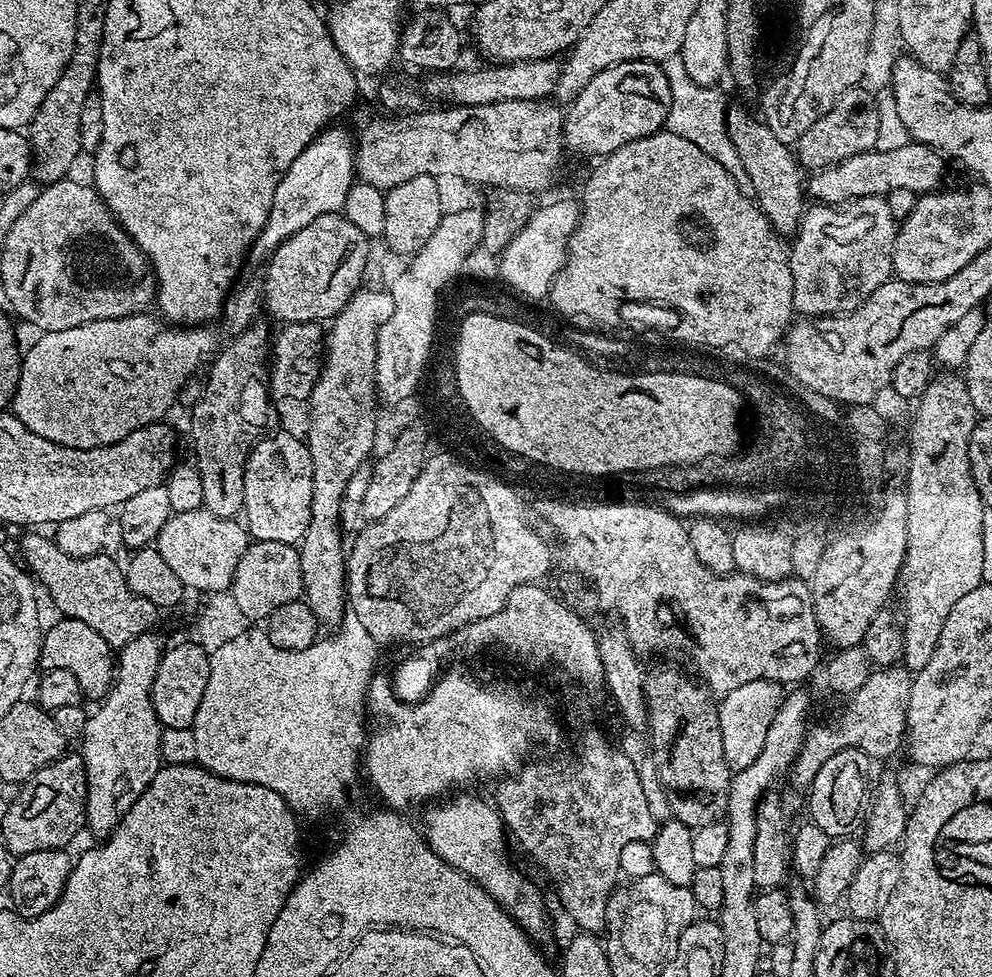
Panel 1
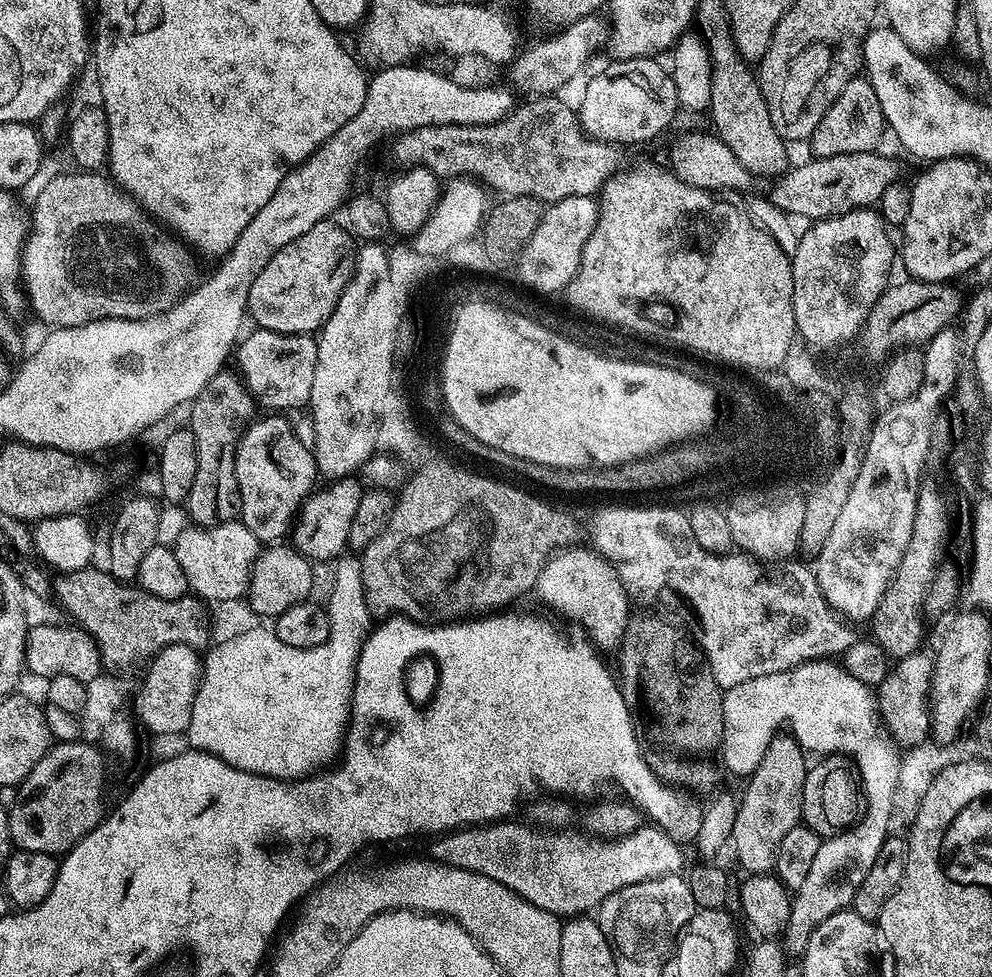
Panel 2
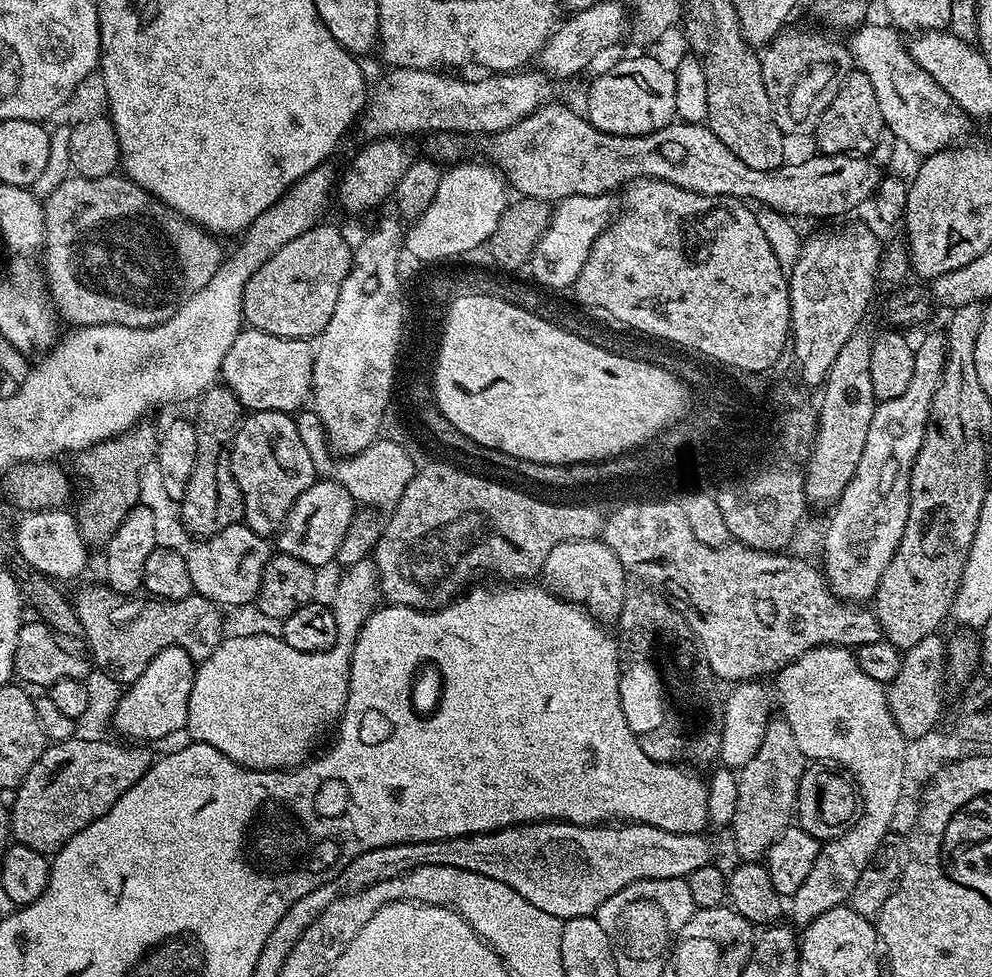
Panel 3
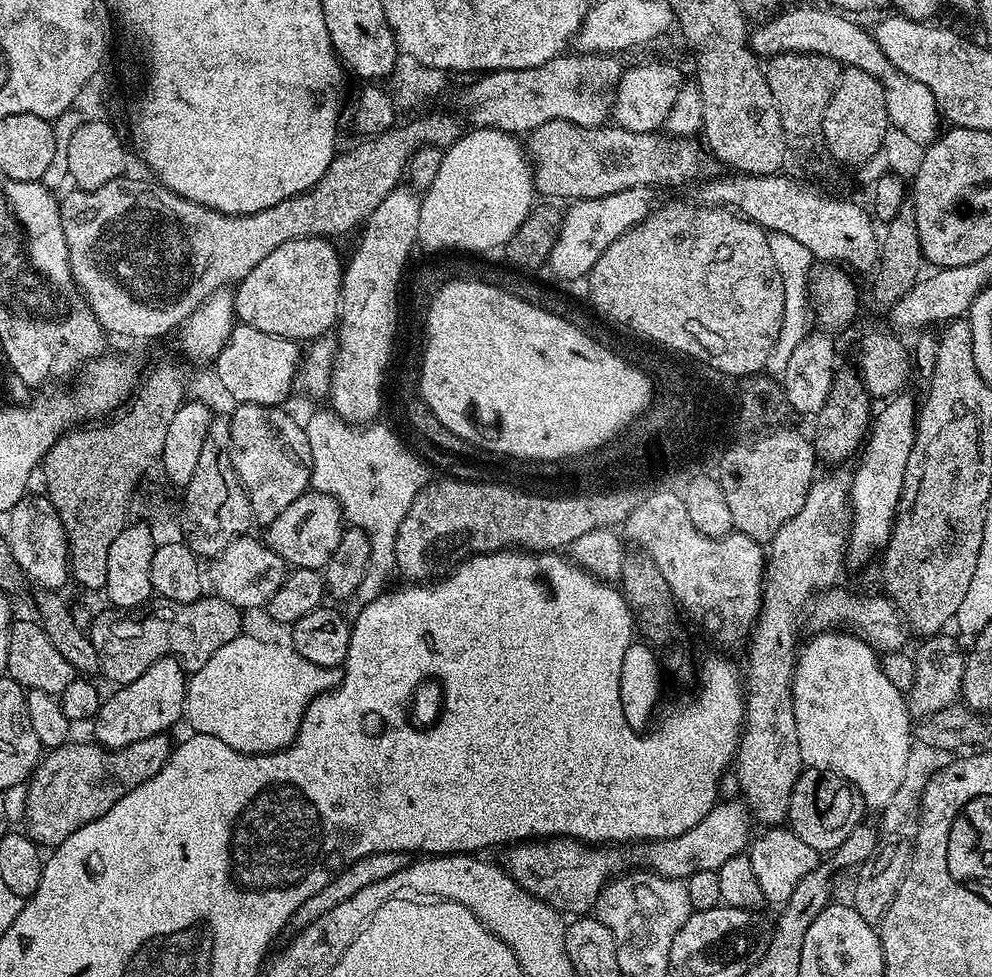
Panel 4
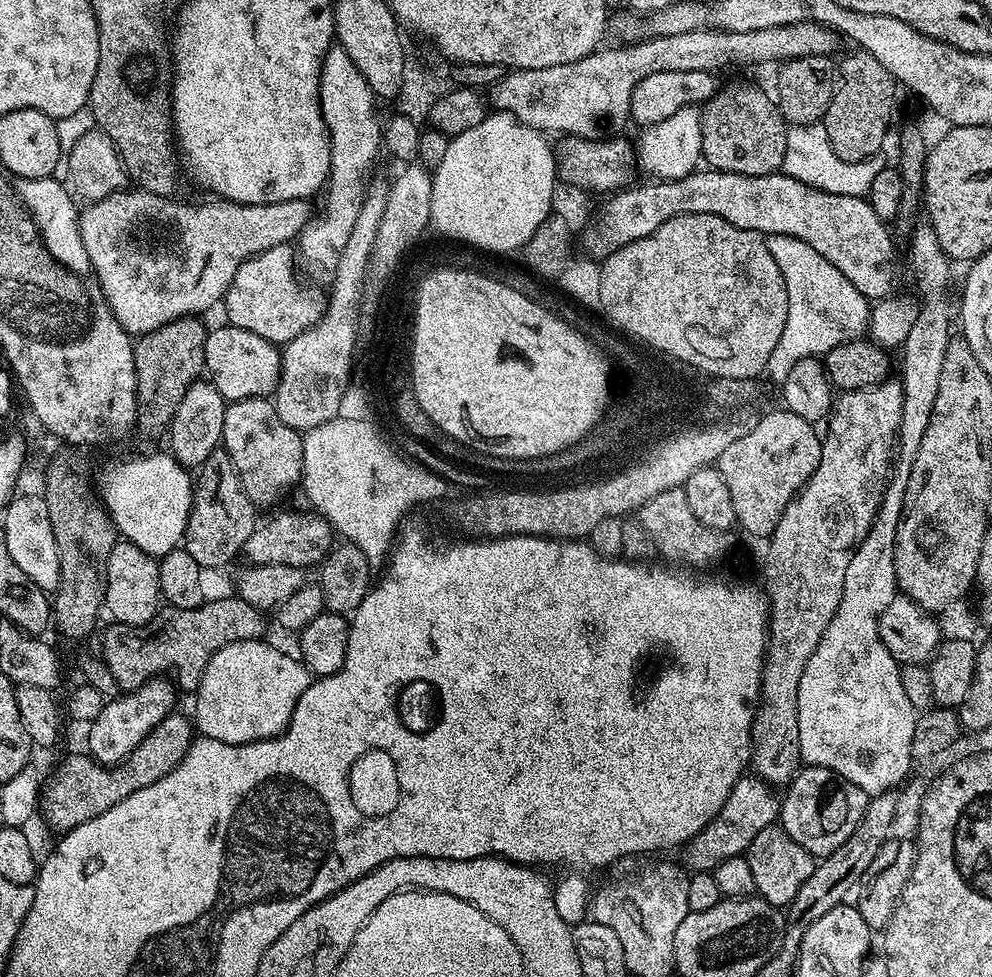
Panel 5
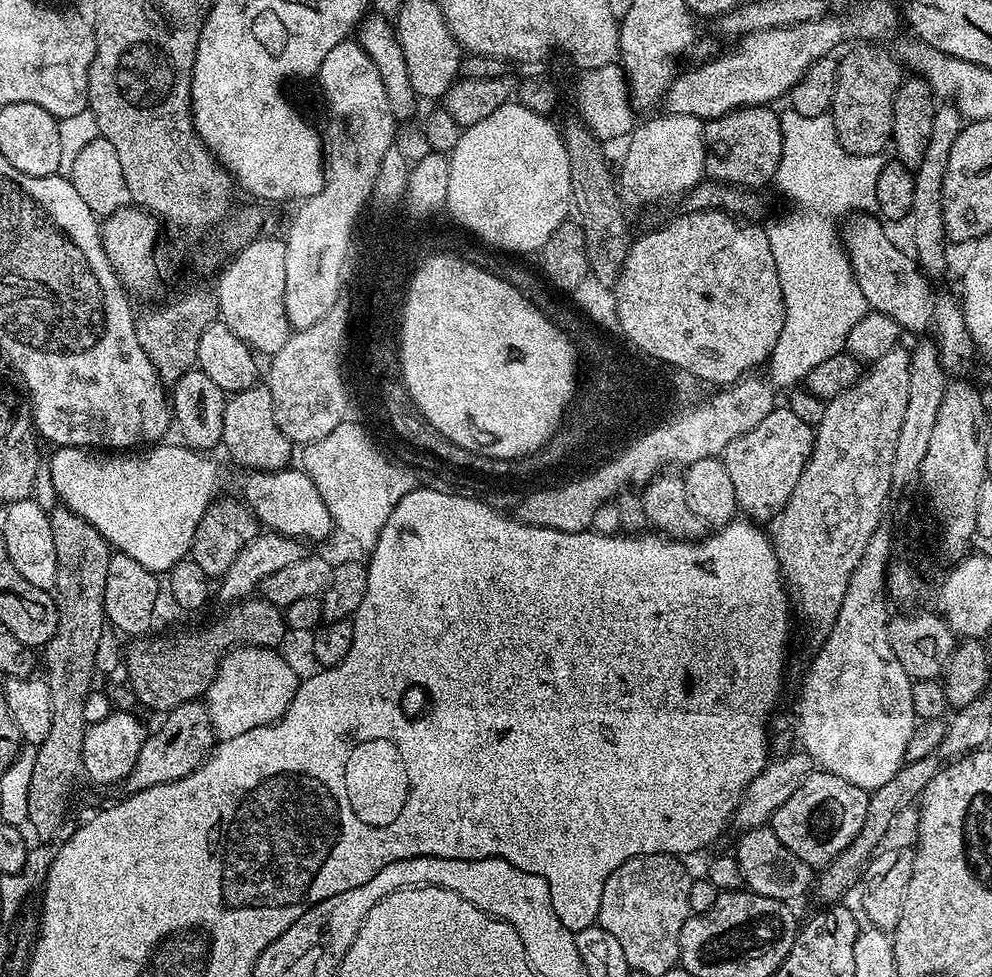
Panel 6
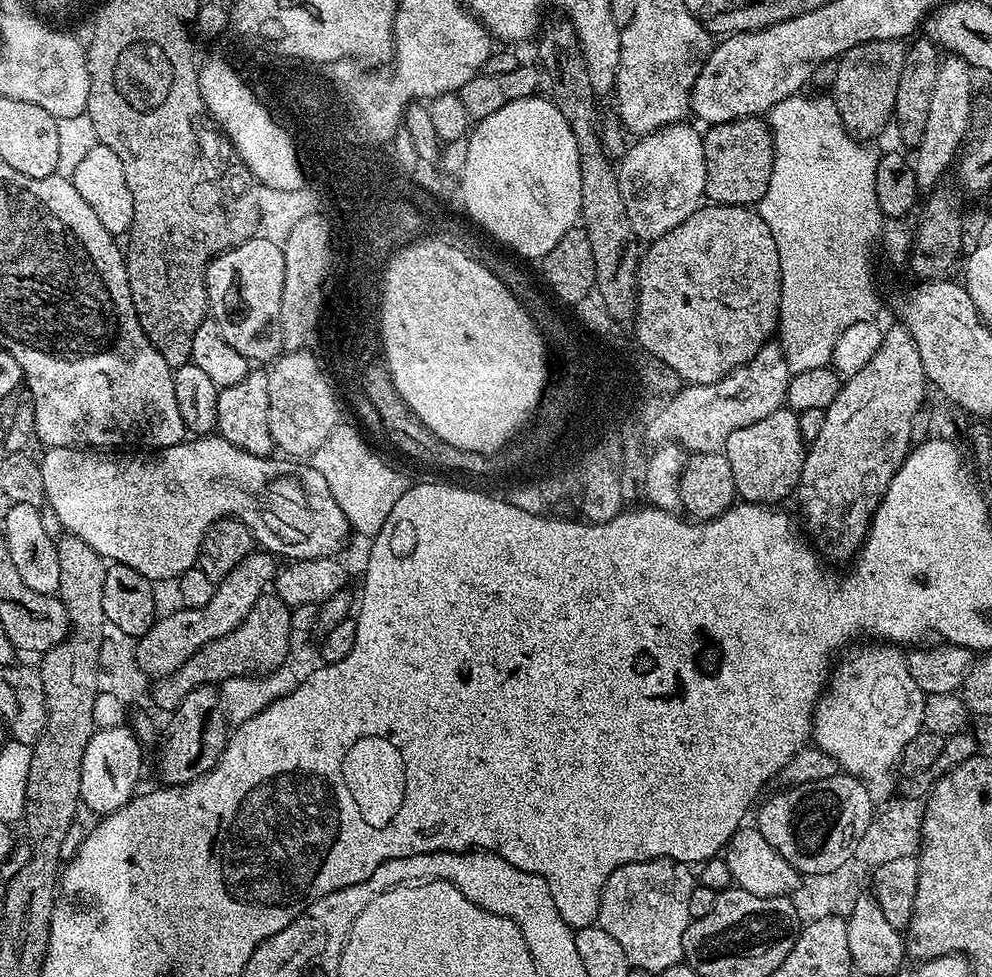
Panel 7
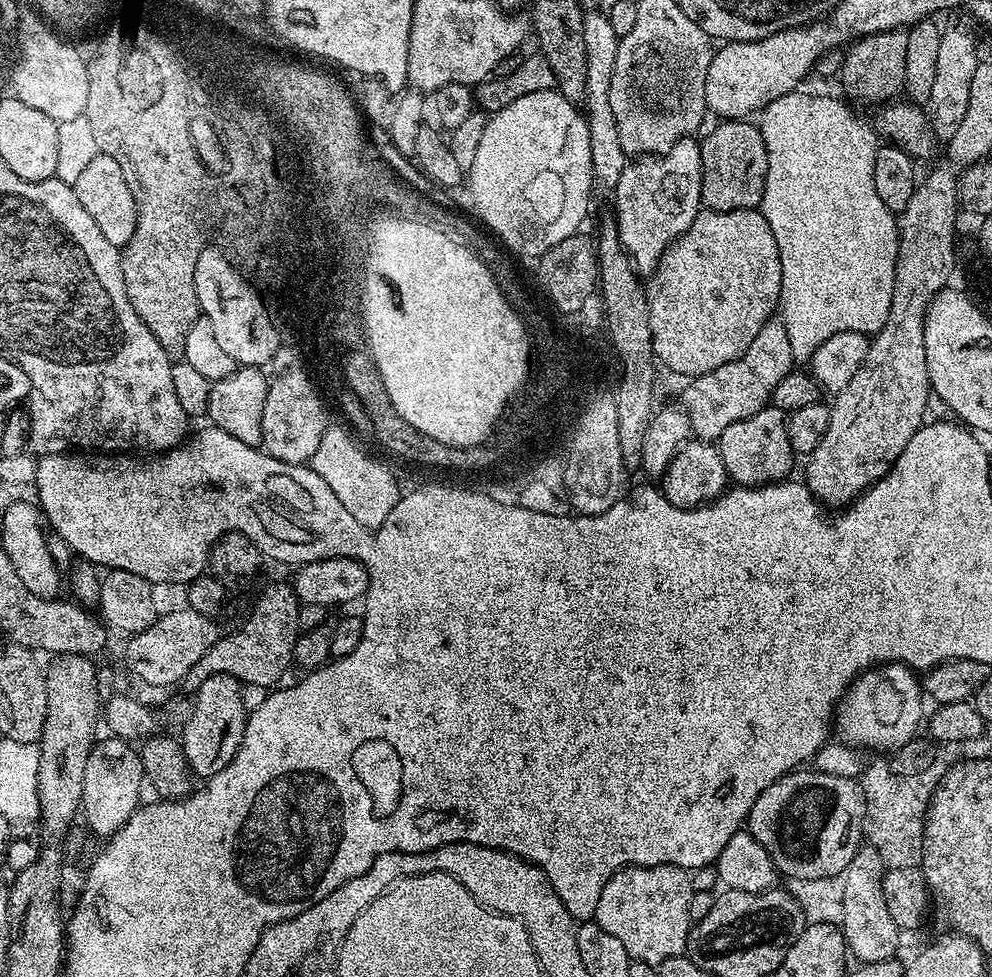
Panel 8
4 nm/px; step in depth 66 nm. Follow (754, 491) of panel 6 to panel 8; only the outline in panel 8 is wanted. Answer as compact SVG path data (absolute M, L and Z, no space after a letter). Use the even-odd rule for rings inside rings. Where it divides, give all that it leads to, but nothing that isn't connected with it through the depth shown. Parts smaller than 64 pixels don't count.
M771 406L758 410L750 418L734 422L730 426L726 426L718 439L718 447L720 449L720 457L728 471L729 481L733 485L743 486L746 488L758 488L762 484L775 484L777 480L789 479L792 468L792 459L794 453L790 446L790 438L788 437L788 421L786 414L782 410Z

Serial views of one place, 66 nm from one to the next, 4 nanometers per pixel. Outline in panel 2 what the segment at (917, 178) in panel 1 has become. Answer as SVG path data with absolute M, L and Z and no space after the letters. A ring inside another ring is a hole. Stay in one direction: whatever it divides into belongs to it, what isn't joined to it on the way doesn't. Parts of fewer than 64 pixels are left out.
M880 150L858 154L838 154L830 158L808 158L805 164L800 164L797 168L795 165L775 183L777 186L774 203L793 217L805 216L808 222L825 220L828 216L841 216L847 212L854 212L857 208L871 209L879 205L886 186L897 183L901 179L900 164L894 159L896 158Z

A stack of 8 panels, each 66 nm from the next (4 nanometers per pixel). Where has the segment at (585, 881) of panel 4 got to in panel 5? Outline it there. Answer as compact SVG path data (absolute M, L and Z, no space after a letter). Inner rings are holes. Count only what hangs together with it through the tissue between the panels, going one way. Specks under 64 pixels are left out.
M755 774L741 776L722 810L718 810L716 817L693 840L688 841L687 867L698 872L712 872L726 859L744 856L750 842L754 842L754 838L762 834L762 830L771 828L777 823L781 797L778 792L776 796L776 792L777 789L773 785Z

